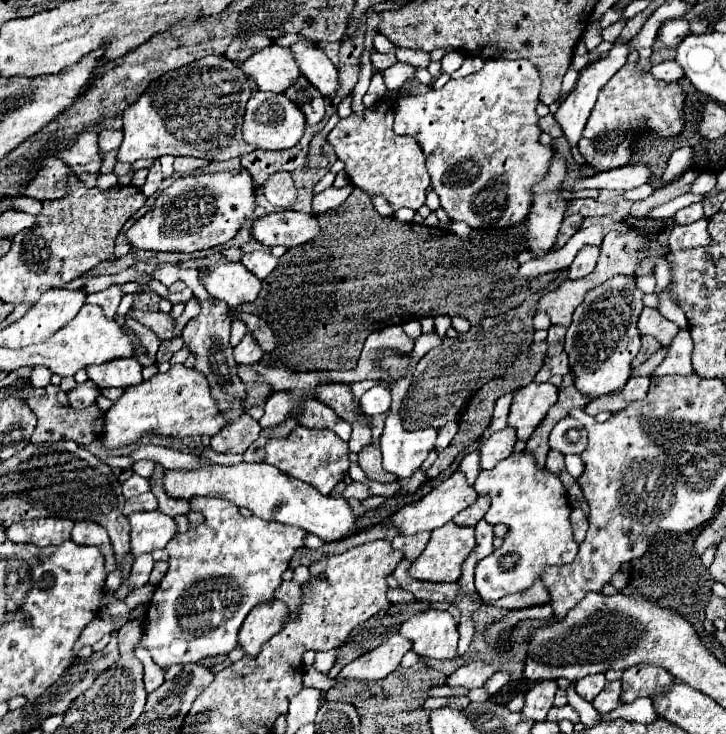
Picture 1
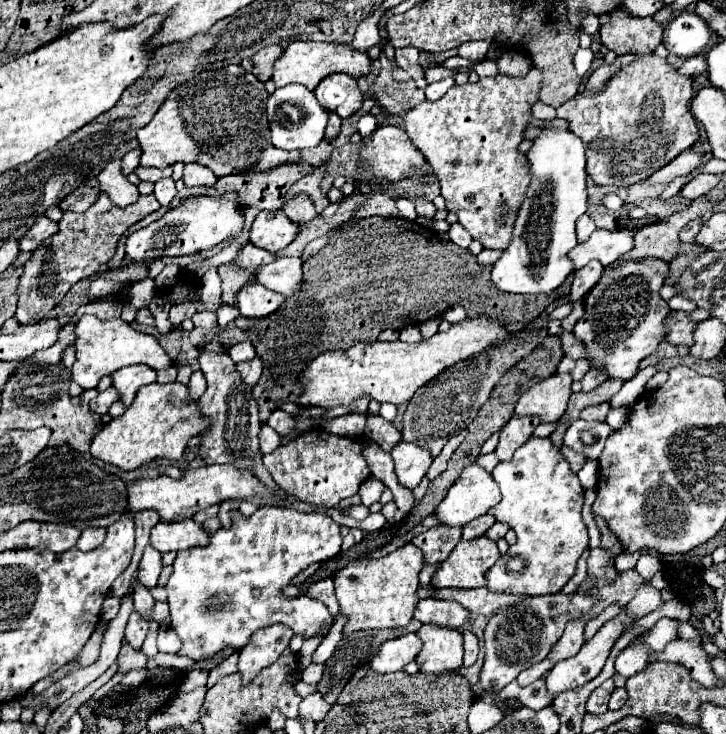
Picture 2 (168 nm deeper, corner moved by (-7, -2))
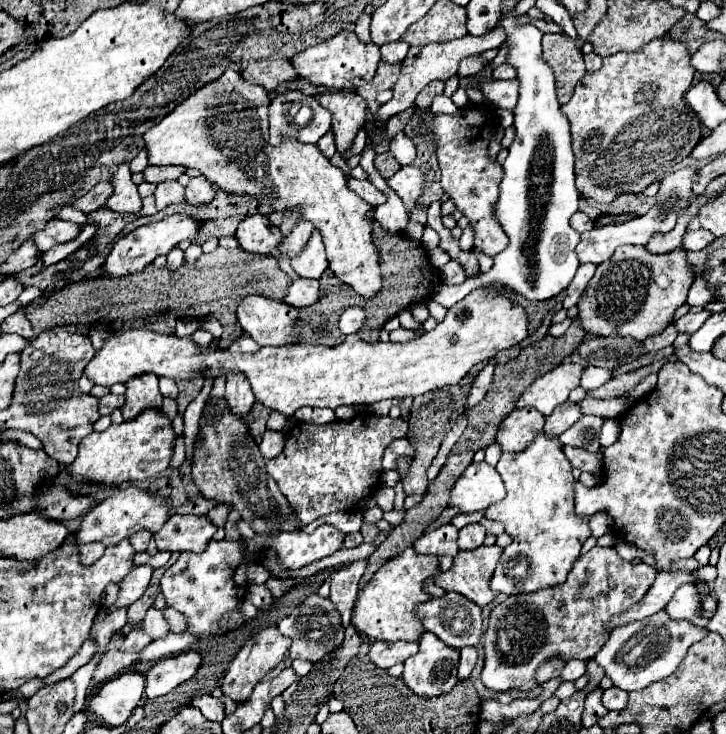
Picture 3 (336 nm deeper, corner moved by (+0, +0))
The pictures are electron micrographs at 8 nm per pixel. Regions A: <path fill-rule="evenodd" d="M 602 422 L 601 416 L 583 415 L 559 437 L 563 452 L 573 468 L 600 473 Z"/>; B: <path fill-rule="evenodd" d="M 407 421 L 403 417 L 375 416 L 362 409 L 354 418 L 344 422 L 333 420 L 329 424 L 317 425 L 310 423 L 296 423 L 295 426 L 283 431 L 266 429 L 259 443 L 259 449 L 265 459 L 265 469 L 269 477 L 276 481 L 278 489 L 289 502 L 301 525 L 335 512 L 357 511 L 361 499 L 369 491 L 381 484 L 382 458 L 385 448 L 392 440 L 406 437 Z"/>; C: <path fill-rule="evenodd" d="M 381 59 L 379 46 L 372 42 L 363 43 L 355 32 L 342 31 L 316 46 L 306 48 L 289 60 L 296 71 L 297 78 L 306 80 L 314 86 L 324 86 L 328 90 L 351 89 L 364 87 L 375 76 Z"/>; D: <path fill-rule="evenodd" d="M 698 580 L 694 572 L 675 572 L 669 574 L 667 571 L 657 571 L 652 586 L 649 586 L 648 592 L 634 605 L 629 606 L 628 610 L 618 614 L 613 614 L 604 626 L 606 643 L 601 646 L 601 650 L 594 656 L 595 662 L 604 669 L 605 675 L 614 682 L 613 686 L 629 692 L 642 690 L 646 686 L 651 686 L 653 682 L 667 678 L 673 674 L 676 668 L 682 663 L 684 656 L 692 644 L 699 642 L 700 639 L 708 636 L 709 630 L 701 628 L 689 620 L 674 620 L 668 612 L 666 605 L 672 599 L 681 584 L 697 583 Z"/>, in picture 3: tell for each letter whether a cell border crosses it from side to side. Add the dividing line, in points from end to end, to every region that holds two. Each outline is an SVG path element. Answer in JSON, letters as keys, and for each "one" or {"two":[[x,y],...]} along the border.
{"A":{"two":[[563,447],[565,445],[572,445],[590,452],[600,451]]},"B":{"two":[[286,432],[281,451],[274,457],[265,459]]},"C":"one","D":{"two":[[664,609],[662,608],[642,619],[615,627],[607,636]]}}

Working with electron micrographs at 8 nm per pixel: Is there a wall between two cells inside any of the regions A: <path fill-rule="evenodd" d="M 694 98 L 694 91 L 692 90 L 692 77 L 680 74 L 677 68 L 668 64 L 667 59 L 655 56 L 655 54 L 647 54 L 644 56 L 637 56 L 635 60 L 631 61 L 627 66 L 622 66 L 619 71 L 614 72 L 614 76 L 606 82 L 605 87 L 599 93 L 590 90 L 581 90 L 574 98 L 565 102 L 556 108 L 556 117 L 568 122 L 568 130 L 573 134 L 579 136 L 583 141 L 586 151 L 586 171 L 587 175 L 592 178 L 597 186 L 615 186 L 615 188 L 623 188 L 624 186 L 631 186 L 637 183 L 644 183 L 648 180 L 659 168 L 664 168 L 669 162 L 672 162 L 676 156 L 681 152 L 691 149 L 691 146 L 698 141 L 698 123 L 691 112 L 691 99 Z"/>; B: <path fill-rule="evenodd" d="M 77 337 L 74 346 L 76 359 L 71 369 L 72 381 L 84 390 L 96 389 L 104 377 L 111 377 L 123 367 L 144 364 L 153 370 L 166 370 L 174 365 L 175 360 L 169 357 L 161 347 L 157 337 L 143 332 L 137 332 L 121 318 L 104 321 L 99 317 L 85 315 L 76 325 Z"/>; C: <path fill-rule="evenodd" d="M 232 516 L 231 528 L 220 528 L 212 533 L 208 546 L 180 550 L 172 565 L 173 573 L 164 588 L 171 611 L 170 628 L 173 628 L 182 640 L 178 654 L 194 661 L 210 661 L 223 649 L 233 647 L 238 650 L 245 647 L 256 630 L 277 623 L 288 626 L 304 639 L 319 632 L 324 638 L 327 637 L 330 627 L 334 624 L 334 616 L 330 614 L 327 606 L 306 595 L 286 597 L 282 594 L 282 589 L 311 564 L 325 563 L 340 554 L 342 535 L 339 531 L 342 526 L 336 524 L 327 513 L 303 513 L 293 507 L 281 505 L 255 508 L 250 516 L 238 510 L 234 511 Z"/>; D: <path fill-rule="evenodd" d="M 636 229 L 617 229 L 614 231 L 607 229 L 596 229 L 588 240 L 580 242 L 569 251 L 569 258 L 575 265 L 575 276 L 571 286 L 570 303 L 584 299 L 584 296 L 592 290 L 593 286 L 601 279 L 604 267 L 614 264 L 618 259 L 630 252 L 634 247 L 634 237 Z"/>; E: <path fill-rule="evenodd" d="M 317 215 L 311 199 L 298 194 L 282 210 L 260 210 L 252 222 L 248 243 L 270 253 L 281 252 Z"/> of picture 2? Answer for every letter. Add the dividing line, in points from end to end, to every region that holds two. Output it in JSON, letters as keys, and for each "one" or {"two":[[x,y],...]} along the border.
{"A":"one","B":"one","C":"one","D":{"two":[[604,266],[598,260],[593,259],[576,269]]},"E":{"two":[[282,208],[282,211],[302,228]]}}

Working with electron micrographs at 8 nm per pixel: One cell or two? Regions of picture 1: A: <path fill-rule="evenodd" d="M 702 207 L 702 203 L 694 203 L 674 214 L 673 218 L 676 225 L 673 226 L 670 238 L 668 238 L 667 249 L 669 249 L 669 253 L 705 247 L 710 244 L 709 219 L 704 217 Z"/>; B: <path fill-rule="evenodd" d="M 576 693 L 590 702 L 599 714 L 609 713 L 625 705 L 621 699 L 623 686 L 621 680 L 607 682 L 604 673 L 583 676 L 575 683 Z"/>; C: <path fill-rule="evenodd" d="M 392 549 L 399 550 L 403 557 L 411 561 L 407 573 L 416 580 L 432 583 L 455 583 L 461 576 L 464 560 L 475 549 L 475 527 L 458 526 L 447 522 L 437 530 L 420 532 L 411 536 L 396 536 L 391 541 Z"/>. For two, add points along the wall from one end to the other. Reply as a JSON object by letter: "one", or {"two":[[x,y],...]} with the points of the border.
{"A":{"two":[[703,217],[691,223],[676,225]]},"B":{"two":[[606,681],[603,688],[591,702]]},"C":{"two":[[431,532],[419,556],[411,561]]}}

